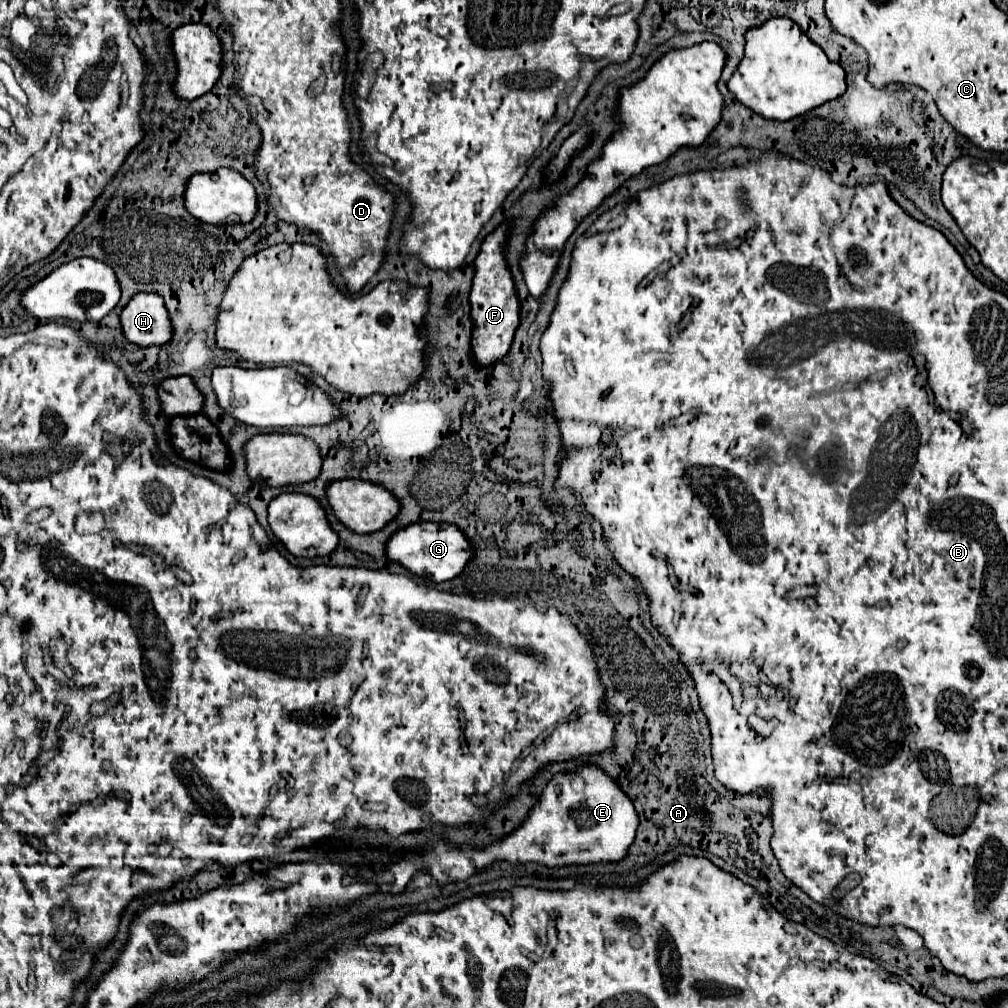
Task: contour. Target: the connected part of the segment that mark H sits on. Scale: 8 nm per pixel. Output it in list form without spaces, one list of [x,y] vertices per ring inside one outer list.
[[[135,294],[121,310],[119,320],[125,338],[141,348],[165,344],[171,338],[171,320],[157,294]]]

